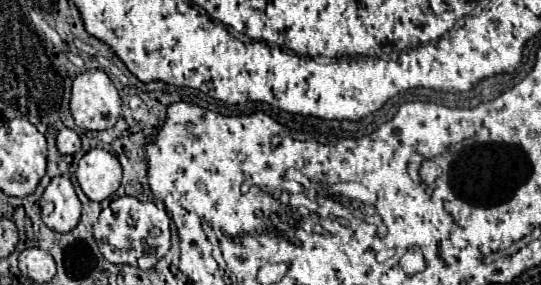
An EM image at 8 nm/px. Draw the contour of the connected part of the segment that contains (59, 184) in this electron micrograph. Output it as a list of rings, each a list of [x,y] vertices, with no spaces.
[[[54,177],[50,181],[40,199],[40,209],[42,221],[58,233],[68,233],[78,225],[82,203],[68,177]]]

